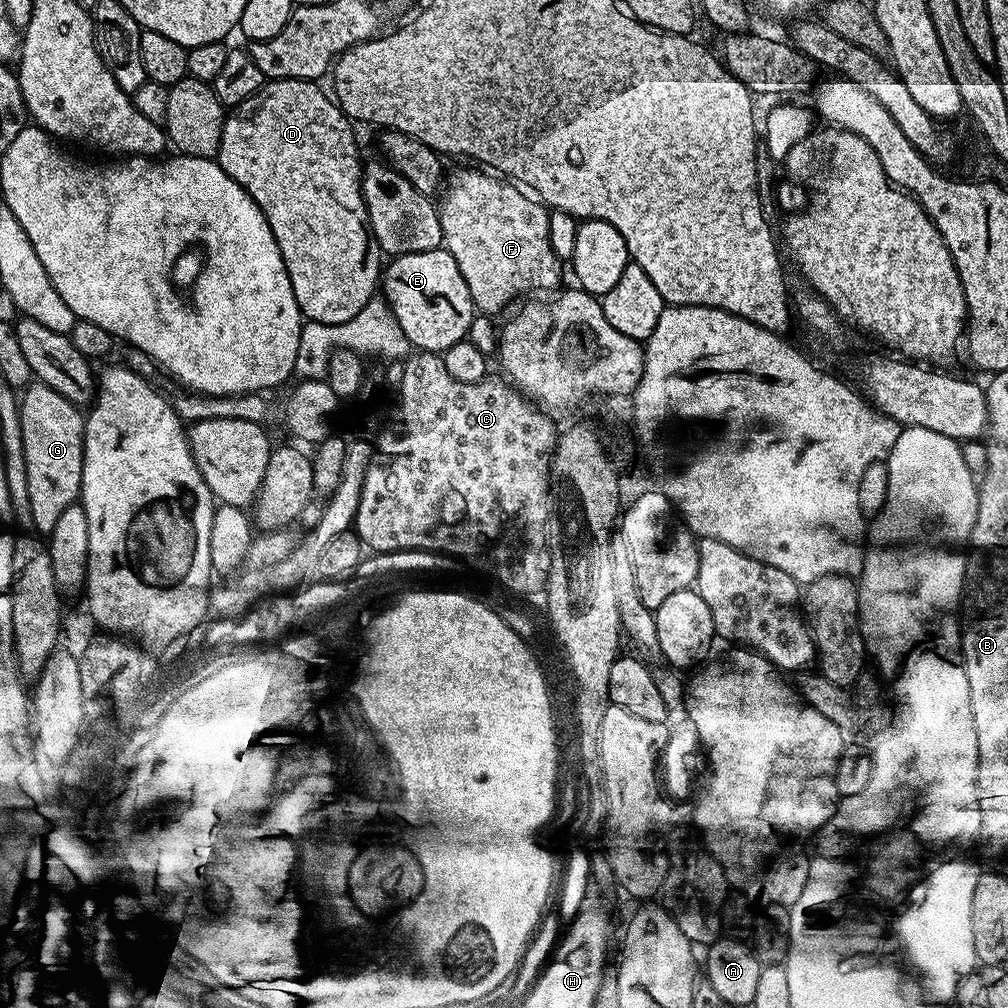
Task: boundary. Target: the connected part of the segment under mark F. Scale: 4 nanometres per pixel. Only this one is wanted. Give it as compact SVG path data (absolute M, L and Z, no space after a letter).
M468 167L472 168L456 168L453 172L451 169L447 173L442 195L439 197L441 200L438 200L438 211L444 235L443 247L447 248L454 262L458 262L462 278L466 278L473 309L480 314L497 314L515 296L527 297L532 294L527 292L532 292L535 288L559 289L562 261L550 246L549 209L515 183L505 182L499 175L489 174L479 167Z

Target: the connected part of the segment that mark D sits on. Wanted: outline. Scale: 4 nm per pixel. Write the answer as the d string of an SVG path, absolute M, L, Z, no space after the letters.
M268 80L250 98L246 98L240 104L235 105L225 115L224 129L222 130L222 142L220 143L220 155L218 163L234 182L244 187L244 191L251 194L254 202L262 210L270 230L274 234L274 242L278 242L278 250L282 254L282 262L286 266L286 274L290 274L290 286L294 290L294 298L300 307L300 315L305 321L313 320L323 324L341 324L350 322L366 302L370 302L377 295L378 285L382 280L382 253L380 245L376 242L376 236L372 232L372 223L366 210L364 201L364 189L362 187L362 159L360 160L360 148L356 145L356 136L352 133L353 121L345 116L339 103L331 95L328 96L320 89L319 83L310 80Z

